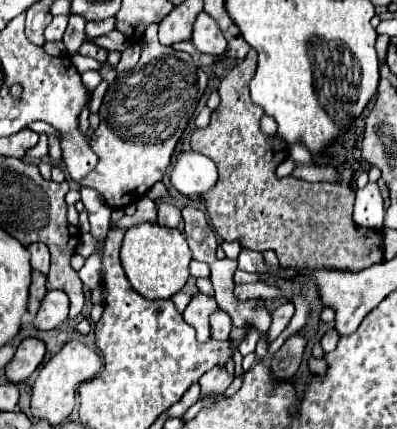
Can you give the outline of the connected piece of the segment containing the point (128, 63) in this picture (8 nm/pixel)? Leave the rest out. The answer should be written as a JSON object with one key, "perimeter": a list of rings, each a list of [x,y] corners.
{"perimeter":[[[135,44],[135,46],[125,48],[125,50],[121,52],[121,62],[117,64],[117,72],[125,72],[125,70],[133,68],[133,66],[137,64],[137,60],[139,60],[139,46]]]}

